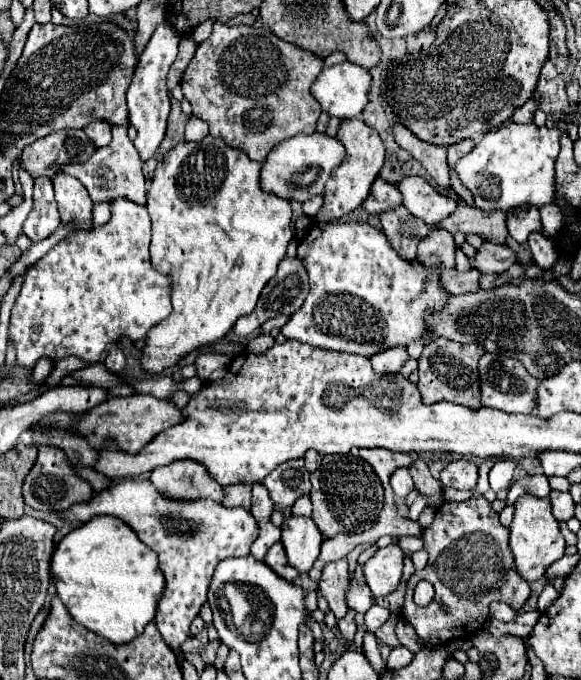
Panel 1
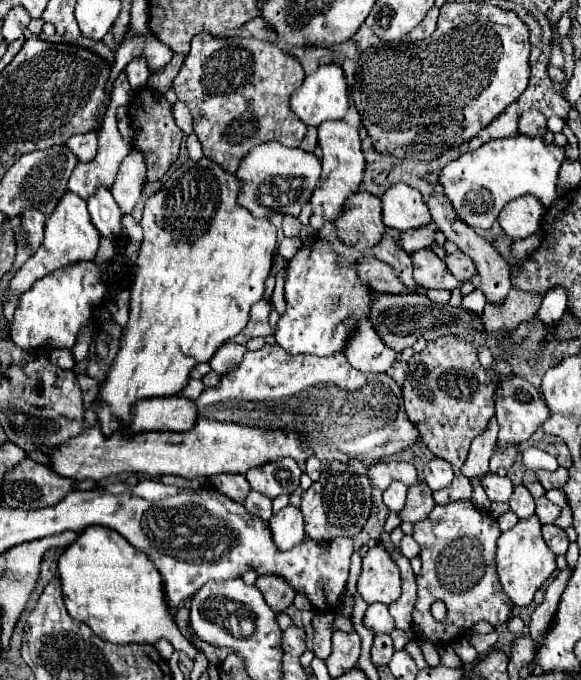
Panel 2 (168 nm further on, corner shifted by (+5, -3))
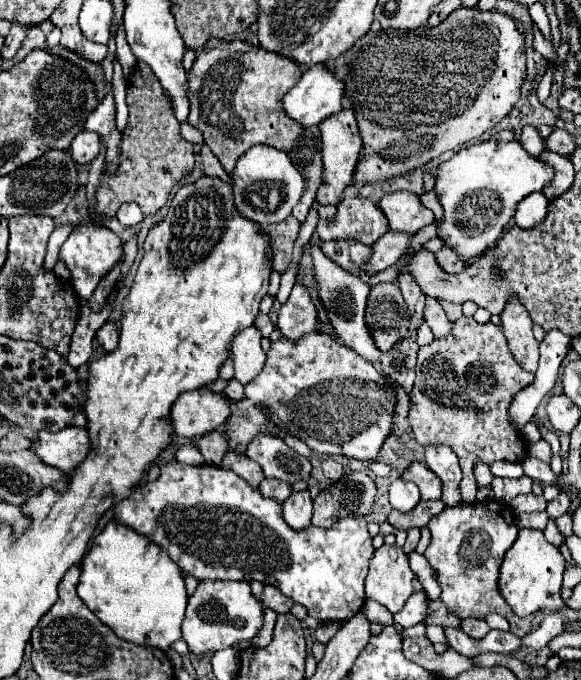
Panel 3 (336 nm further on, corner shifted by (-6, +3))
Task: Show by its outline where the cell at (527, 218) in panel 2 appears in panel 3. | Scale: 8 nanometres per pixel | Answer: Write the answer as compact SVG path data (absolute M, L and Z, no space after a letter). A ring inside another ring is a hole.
M533 192L517 206L515 223L521 228L533 228L545 218L547 208L549 208L549 198L543 192Z

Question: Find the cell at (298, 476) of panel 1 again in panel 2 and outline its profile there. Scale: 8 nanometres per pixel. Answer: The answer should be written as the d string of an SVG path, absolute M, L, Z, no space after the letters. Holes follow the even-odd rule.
M278 458L246 472L246 480L252 490L276 498L280 494L292 494L300 486L302 470L292 458Z

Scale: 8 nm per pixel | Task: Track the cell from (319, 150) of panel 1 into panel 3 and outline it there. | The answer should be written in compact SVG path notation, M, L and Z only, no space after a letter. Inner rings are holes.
M257 144L249 148L239 158L231 178L233 178L233 194L235 194L237 210L243 216L259 222L261 226L283 222L301 200L301 194L307 184L305 176L297 170L297 166L293 164L287 152L269 148L265 144Z

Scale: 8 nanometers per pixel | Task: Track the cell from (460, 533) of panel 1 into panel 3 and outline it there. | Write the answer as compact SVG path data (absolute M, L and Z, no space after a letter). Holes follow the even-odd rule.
M495 500L473 502L473 504L461 502L453 508L445 508L439 516L433 516L433 520L429 520L427 528L431 530L431 544L425 550L425 558L437 574L437 584L441 586L439 600L459 618L485 618L491 612L511 618L513 610L509 608L509 604L505 604L505 598L497 590L497 582L499 582L499 568L501 568L503 556L505 556L507 548L511 548L511 544L515 542L517 530L519 530L513 522L513 510Z

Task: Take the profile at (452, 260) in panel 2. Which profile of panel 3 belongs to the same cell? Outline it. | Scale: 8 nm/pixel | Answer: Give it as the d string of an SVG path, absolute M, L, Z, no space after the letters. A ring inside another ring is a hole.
M441 248L435 256L437 256L439 266L441 266L445 272L451 272L451 274L463 272L465 266L467 266L467 262L461 260L461 258L453 252L453 248Z

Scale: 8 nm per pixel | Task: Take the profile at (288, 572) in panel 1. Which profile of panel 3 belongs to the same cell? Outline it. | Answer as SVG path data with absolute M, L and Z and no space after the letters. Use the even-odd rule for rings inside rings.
M265 586L265 590L263 590L263 596L261 596L261 600L263 600L263 606L265 608L271 608L271 610L275 610L275 612L289 612L291 608L293 608L293 600L289 600L287 596L283 596L281 592L279 592L279 588L273 588L273 586Z

